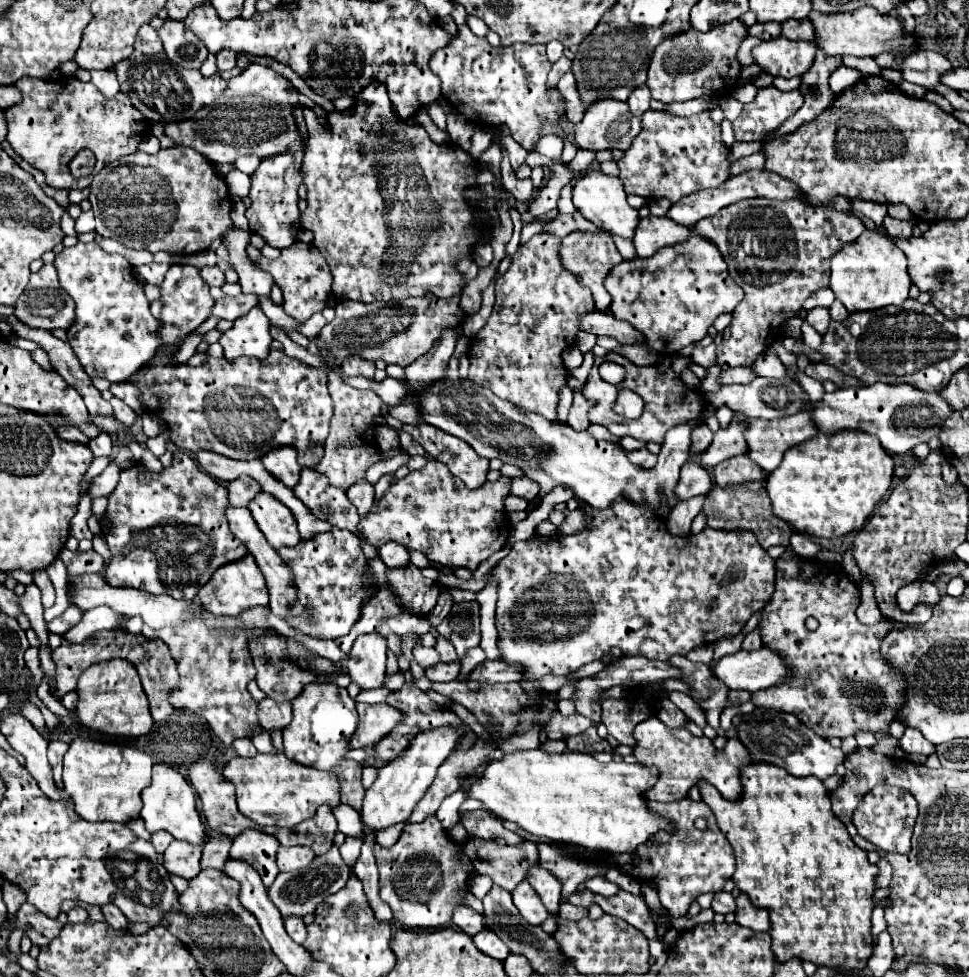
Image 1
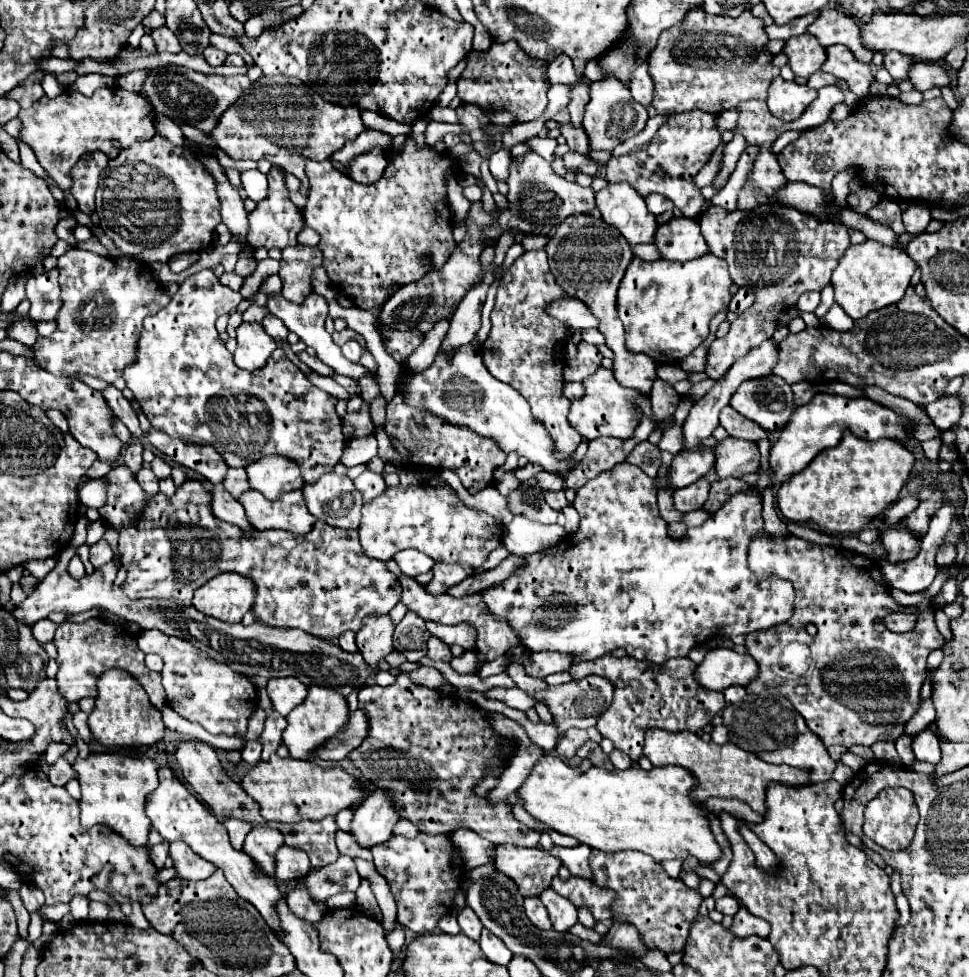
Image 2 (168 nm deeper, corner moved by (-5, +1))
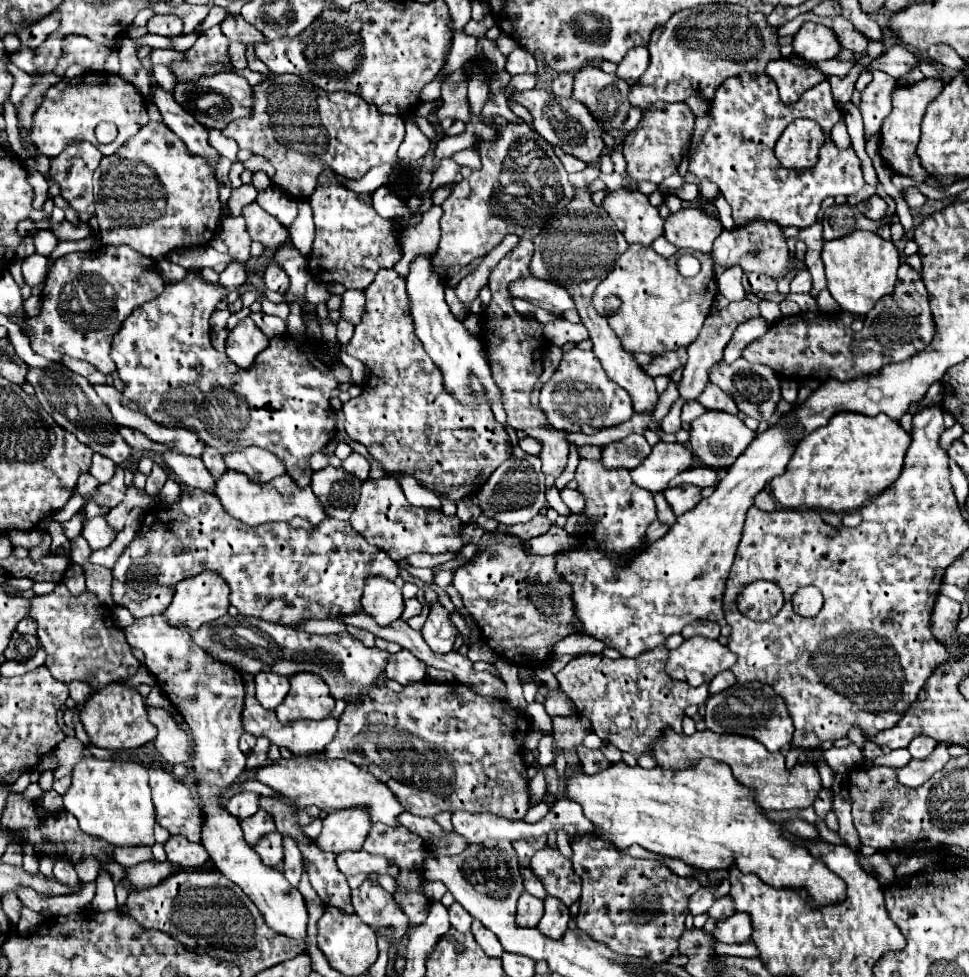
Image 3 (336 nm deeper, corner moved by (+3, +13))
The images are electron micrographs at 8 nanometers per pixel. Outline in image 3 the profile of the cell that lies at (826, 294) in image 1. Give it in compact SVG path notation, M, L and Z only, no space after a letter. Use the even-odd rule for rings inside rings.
M802 269L796 279L792 281L792 293L810 293L812 289L812 277L810 277L810 271L808 269Z

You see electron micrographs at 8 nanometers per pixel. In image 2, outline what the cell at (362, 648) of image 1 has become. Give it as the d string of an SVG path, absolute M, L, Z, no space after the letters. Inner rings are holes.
M376 615L376 617L366 617L364 627L356 635L356 645L360 649L360 655L372 669L378 669L378 663L394 651L392 645L392 633L394 625L388 615Z

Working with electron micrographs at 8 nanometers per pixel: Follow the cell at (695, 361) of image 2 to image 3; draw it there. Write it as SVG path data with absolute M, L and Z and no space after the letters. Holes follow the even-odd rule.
M678 349L678 351L670 351L664 353L660 357L654 357L648 365L642 365L642 371L648 373L650 377L658 377L658 375L670 375L672 371L680 369L686 365L688 353L686 349Z

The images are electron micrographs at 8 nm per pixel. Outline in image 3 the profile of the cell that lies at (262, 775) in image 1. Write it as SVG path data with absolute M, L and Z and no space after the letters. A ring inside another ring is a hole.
M290 757L282 759L274 765L262 767L256 771L256 779L264 785L276 789L284 797L288 797L292 803L296 803L300 809L304 807L318 807L318 809L366 809L372 817L372 823L386 823L392 827L398 827L398 815L404 813L400 801L394 793L390 793L388 785L384 785L380 779L376 779L370 771L356 767L354 763L346 759L318 759L318 757Z

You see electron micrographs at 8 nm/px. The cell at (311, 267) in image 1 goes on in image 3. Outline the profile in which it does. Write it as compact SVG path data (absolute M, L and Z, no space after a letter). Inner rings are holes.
M270 265L264 271L264 285L270 291L278 291L278 293L286 293L288 291L288 275L284 273L284 269L280 269L278 265Z

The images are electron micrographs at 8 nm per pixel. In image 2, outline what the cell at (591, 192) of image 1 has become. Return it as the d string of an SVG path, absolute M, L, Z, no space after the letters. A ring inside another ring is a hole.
M608 183L596 193L596 207L604 223L616 227L624 239L634 243L652 243L656 233L656 217L646 209L640 197L628 183Z

